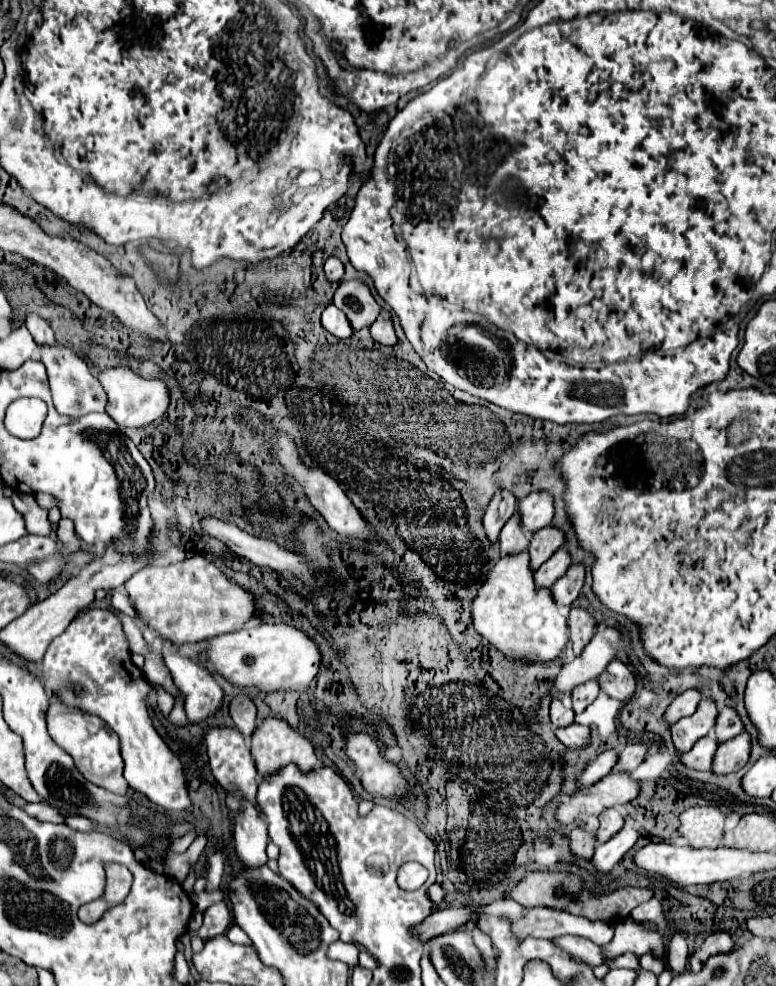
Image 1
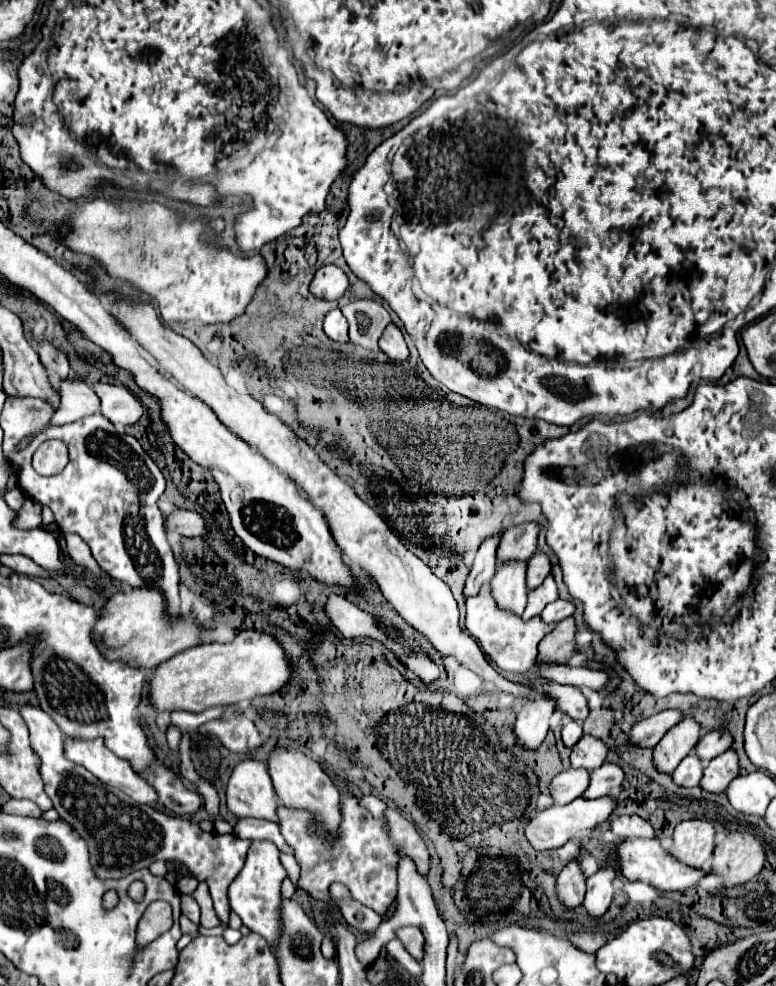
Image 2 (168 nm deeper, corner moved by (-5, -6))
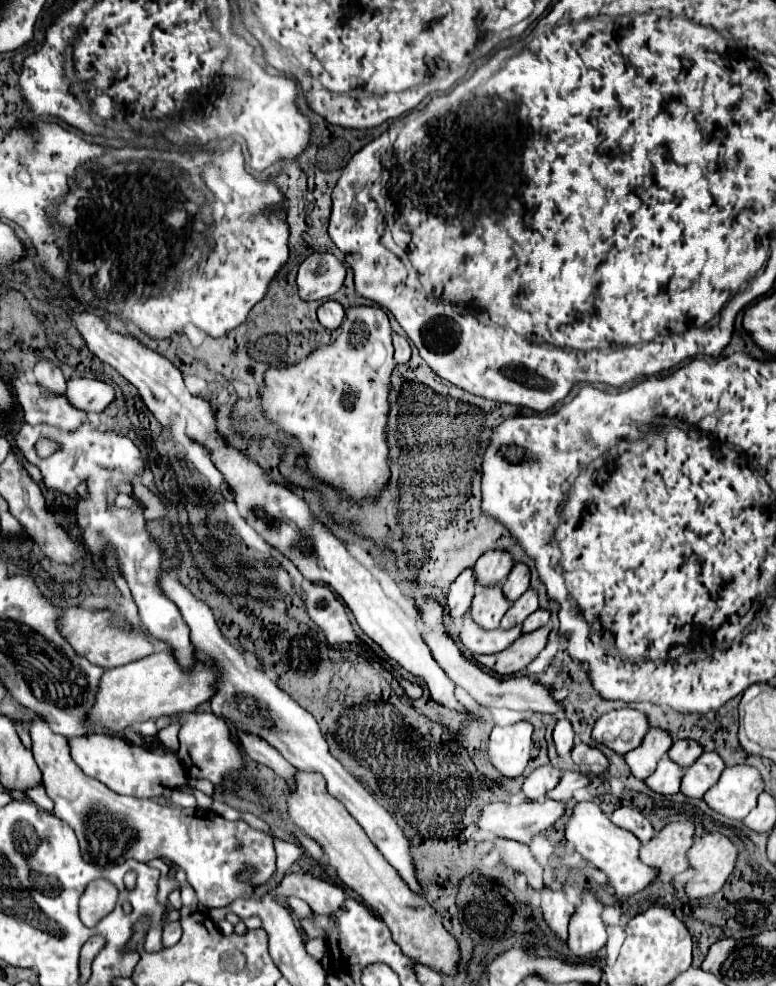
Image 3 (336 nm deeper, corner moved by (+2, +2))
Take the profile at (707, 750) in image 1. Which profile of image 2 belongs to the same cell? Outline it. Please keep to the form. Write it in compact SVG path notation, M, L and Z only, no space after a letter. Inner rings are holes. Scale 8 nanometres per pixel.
M691 752L689 756L685 756L681 760L681 764L675 768L675 772L671 776L673 776L675 784L691 788L691 786L699 786L701 778L703 778L703 768L705 768L703 760L695 752Z

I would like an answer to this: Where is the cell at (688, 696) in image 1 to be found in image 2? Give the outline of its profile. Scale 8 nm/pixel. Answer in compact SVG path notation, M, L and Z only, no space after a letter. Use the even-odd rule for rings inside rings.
M665 710L651 718L645 718L631 728L631 742L637 746L653 748L663 738L663 734L671 730L671 726L675 726L675 722L679 722L681 718L683 714L679 714L677 710Z

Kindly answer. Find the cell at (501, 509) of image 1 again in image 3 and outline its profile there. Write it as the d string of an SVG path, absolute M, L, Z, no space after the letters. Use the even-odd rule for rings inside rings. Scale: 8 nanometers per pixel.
M472 568L464 570L456 578L456 582L450 586L450 590L446 594L446 604L448 604L448 614L454 620L462 618L470 610L470 602L472 602L474 588L476 588L476 578L472 574Z

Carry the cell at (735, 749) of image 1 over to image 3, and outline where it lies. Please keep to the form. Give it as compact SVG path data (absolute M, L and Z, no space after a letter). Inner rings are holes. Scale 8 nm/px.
M704 752L690 768L686 768L680 792L688 798L702 798L716 784L724 770L724 762L716 752Z

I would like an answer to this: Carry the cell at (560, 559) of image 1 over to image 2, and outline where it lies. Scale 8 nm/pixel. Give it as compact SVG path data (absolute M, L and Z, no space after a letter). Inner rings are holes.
M549 574L539 588L535 588L535 590L529 592L529 604L527 604L525 612L523 612L523 620L529 620L529 618L541 614L543 608L545 608L549 602L557 600L557 598L559 598L559 596L557 596L555 580L553 580L553 574Z

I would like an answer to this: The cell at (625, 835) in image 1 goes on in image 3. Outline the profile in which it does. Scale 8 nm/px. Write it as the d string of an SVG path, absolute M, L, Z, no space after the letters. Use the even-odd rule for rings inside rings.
M592 892L582 896L580 908L574 912L570 920L570 938L568 938L568 954L572 958L588 960L606 944L606 930L600 918L604 906Z

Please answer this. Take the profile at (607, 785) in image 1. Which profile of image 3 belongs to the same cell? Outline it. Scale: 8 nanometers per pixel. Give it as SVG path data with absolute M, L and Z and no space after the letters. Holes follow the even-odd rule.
M554 800L524 802L518 806L510 806L506 802L492 802L478 812L476 826L502 838L530 842L534 834L550 828L562 816L562 812L564 806Z

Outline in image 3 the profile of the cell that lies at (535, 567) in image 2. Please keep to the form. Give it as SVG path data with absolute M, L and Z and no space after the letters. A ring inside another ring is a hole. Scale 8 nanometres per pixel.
M514 564L512 572L508 574L506 582L502 584L502 590L504 590L504 596L514 602L518 600L530 586L530 570L526 564Z

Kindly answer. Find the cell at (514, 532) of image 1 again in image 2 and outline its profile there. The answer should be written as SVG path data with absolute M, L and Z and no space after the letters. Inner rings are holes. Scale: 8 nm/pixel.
M503 562L503 566L497 568L491 580L491 590L499 608L511 610L517 616L523 614L529 594L525 576L527 576L527 562Z

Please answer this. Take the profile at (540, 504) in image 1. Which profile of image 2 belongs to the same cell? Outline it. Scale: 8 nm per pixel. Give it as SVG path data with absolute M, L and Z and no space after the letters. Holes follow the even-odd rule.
M527 522L523 526L511 526L511 530L505 530L497 560L529 560L533 552L537 550L537 536L541 532L541 526L537 522Z

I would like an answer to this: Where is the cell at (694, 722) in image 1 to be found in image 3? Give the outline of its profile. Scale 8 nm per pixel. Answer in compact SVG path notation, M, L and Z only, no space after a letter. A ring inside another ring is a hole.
M652 728L644 736L644 742L638 746L638 750L632 750L624 756L630 772L636 778L646 780L656 770L658 760L668 752L670 746L672 746L672 736L660 728Z

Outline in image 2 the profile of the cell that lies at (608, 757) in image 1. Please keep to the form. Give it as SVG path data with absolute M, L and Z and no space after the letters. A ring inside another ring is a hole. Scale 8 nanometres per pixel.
M565 770L557 774L551 782L551 796L555 804L569 804L577 796L581 796L587 790L587 784L591 782L589 770Z

